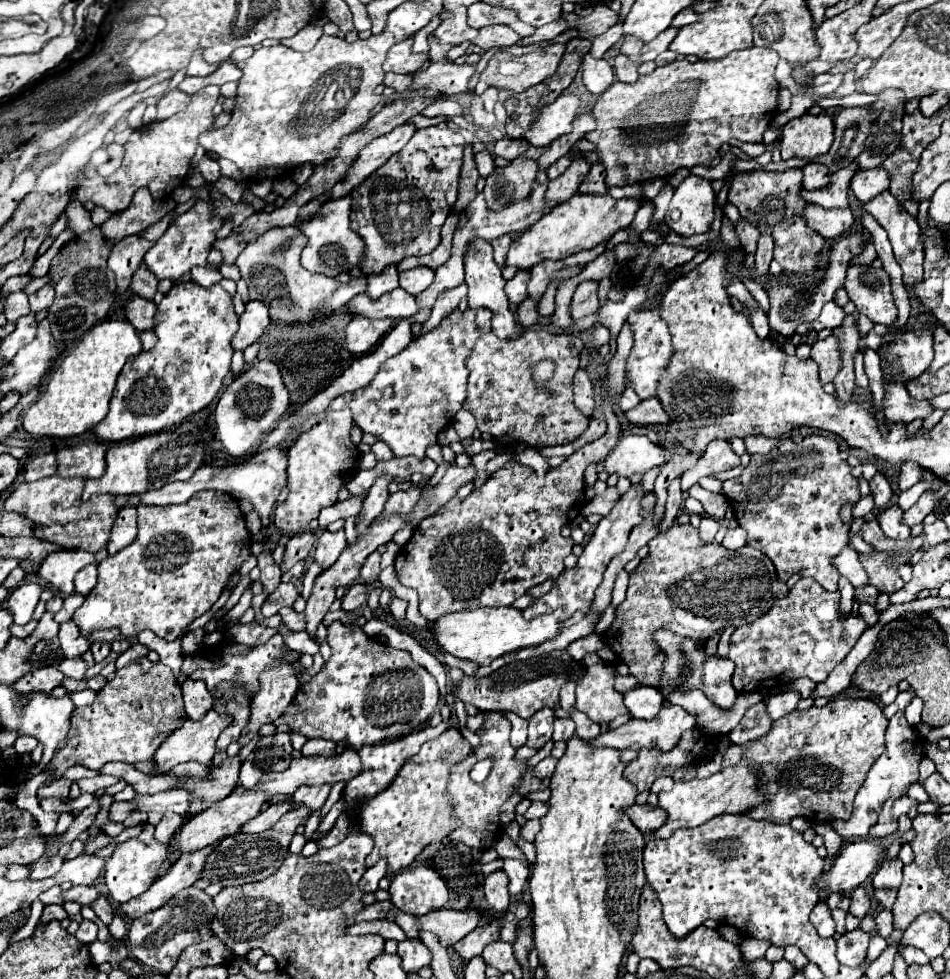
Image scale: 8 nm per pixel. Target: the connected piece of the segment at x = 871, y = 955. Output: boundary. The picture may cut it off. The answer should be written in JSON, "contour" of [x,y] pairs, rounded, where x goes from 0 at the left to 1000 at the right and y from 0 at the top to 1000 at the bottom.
{"contour":[[[922,955],[921,957],[917,958],[913,973],[913,979],[916,981],[916,983],[923,980],[923,978],[928,973],[929,969],[932,969],[934,966],[933,960],[927,956]]]}

